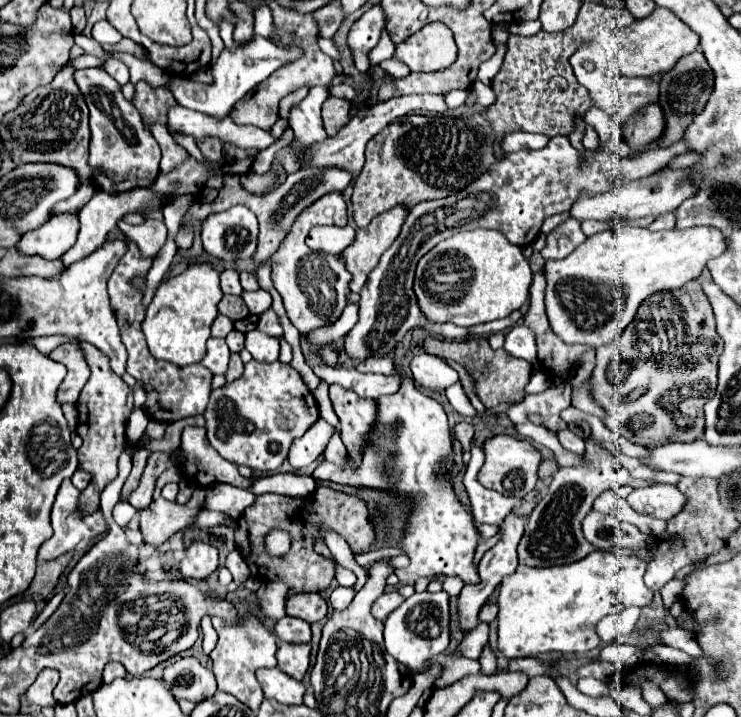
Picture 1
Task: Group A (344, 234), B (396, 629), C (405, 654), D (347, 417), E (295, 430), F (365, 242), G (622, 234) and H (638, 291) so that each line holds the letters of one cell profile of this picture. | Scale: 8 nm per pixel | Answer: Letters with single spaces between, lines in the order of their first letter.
A
B C
D
E
F
G H

